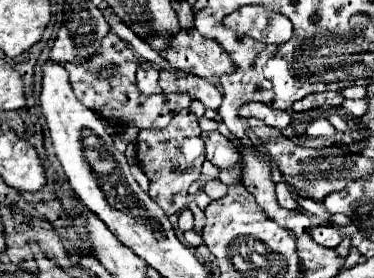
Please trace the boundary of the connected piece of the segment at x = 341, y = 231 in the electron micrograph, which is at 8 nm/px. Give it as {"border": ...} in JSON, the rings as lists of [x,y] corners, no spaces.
{"border":[[[348,224],[346,228],[332,228],[332,226],[320,226],[312,230],[312,238],[316,244],[322,244],[326,248],[336,248],[342,238],[346,236],[354,236],[358,232],[358,228],[354,224]]]}

